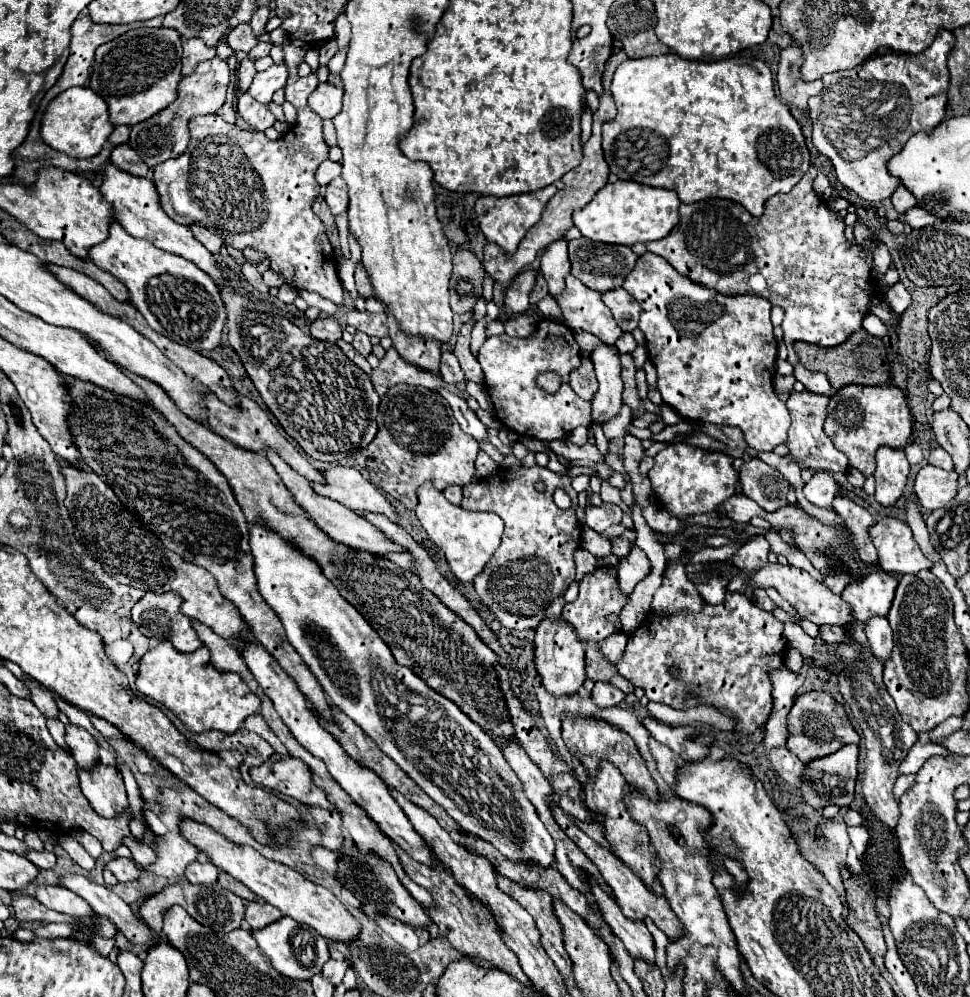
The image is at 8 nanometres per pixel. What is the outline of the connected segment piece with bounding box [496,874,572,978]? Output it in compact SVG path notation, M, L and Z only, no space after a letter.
M496 874L496 880L500 890L510 894L534 918L542 936L542 946L548 952L548 956L554 960L560 974L564 978L572 976L572 960L564 950L560 924L552 910L552 898L548 898L544 890L528 890L526 886L516 886L516 882L508 882L508 878L500 878L500 874Z

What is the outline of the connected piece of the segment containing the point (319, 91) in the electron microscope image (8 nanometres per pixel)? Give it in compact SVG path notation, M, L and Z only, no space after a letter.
M318 84L318 88L308 98L308 104L320 118L334 118L342 106L342 88Z

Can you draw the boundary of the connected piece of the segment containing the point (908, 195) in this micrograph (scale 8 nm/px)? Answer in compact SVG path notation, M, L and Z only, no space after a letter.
M898 186L896 192L892 194L892 204L900 214L904 214L904 212L908 212L908 208L916 206L916 196L908 188Z

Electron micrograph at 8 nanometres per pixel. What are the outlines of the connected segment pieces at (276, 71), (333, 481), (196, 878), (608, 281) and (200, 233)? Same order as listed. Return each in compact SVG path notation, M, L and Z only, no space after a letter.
M274 64L264 72L258 72L252 86L248 88L248 94L256 98L262 104L268 104L272 100L272 94L286 84L288 70L286 64Z
M336 464L336 466L330 466L328 470L324 470L322 474L324 474L326 482L324 484L312 482L314 492L328 496L332 500L338 500L340 504L348 506L356 514L376 512L376 514L384 514L396 522L394 506L356 468Z
M192 862L184 876L192 882L192 884L214 884L218 880L218 868L210 862Z
M570 240L568 242L570 262L572 262L572 274L582 280L588 288L606 292L620 288L626 280L626 276L632 272L638 256L628 246L598 246L588 240Z
M192 224L190 230L194 232L194 238L198 238L198 240L208 248L210 254L218 254L218 250L220 250L222 244L224 244L224 240L222 240L220 236L212 234L210 230L206 230L206 228L200 226L200 224Z

